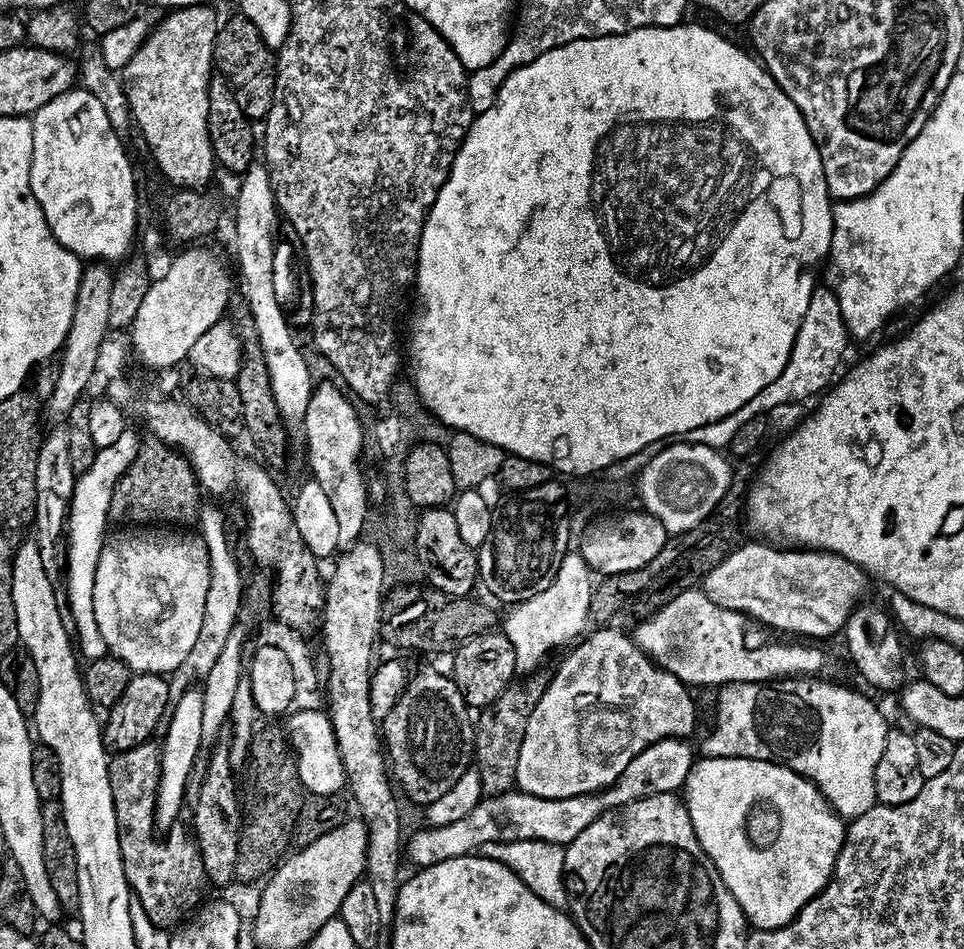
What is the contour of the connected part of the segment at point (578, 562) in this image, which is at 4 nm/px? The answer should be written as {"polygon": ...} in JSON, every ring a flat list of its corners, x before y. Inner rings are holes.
{"polygon":[[570,552,563,560,562,566,559,567,558,578,554,580,549,590,543,594,538,594,537,598,532,598,524,604,515,605,509,611,511,614,506,620,504,633,512,643,514,654,516,654,516,671,519,675,531,675,543,665,541,663,550,652,568,643,571,645,574,642,572,640,585,633,586,617,594,604,592,579,594,579,594,574,583,556,578,552]]}

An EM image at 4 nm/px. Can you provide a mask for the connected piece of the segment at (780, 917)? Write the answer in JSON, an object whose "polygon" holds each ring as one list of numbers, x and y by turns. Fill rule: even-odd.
{"polygon":[[717,756,701,759,692,767,686,785,687,792,688,813,694,822,698,842,712,859,712,865,720,872,722,882,728,887,730,894,734,894,738,906,742,906,745,916,748,917,748,923,753,929,761,932,777,932,779,928,794,923,800,911,818,894,824,892,824,887,832,880,840,852,844,849,846,824,841,817,837,816,836,809,821,795,812,781,806,779,805,776,798,775,794,770,784,768,781,764,773,764,771,760,745,760,742,756]]}

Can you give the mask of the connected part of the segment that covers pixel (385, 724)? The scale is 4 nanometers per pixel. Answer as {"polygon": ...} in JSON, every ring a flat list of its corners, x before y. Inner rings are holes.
{"polygon":[[413,675,398,706,382,721,382,740,395,783,400,783,405,794,422,806,450,794,458,780,473,767,476,755,473,713,447,675]]}

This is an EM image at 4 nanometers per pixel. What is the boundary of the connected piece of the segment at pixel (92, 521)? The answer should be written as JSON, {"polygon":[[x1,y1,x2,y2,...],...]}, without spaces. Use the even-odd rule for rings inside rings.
{"polygon":[[128,428,117,444,99,451,94,466,84,476,77,479,74,499,71,504,68,519,67,546,70,540,68,550,66,546,66,560,70,562,69,568,68,565,66,568,66,576,68,572,68,598,70,600,68,608,75,619,76,636,81,655,83,657,85,655,87,657,85,659,90,662,101,660,110,654,105,639,98,630,98,622,94,613,94,593,92,592,94,568,96,568,96,558,98,558,98,550,100,550,106,508,110,502,110,490,112,490,118,476,124,476,129,472,131,466,140,456,141,447,141,437,138,438,134,430]]}

